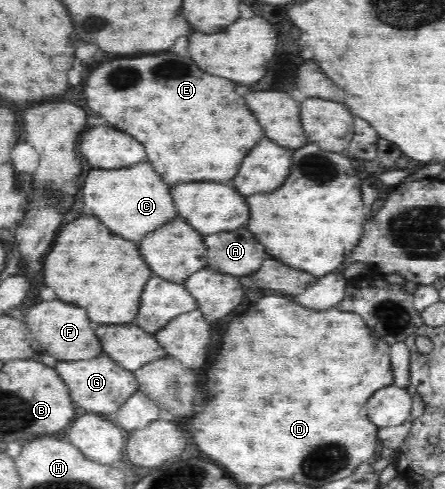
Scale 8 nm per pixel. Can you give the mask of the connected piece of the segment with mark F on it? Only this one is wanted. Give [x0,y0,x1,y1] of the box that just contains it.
[25,301,103,360]

